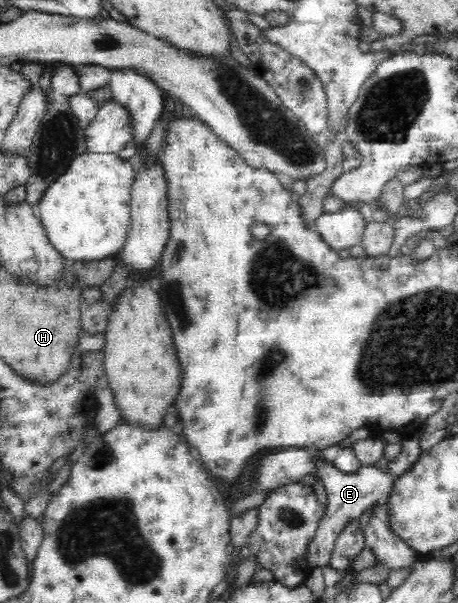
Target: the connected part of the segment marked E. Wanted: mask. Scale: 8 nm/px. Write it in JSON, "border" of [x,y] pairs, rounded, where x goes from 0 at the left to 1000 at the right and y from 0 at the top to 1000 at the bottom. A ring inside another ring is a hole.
{"border":[[[917,728],[882,730],[873,750],[865,750],[869,756],[847,766],[843,779],[823,776],[819,771],[788,773],[786,779],[773,786],[738,783],[721,761],[721,751],[714,751],[710,746],[686,743],[672,745],[672,748],[675,760],[679,760],[679,768],[683,769],[686,786],[694,794],[703,796],[716,823],[716,836],[707,846],[705,859],[688,884],[686,896],[672,905],[672,932],[679,935],[679,942],[686,942],[707,940],[718,935],[742,874],[760,861],[786,857],[793,849],[812,844],[812,839],[823,833],[843,831],[856,819],[865,796],[869,796],[873,788],[886,786],[886,781],[895,779],[906,766],[913,766],[913,760],[917,760],[924,748]]]}

